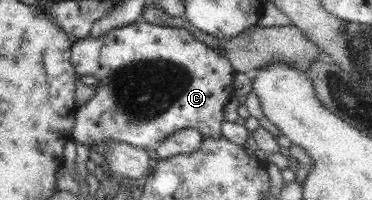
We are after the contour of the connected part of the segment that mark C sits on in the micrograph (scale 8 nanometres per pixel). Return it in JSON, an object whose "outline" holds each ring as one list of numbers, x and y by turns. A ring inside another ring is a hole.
{"outline":[[142,17,114,28,100,37,89,35,71,43,70,61,78,76,92,75,98,85,92,97,77,107,71,140,82,145,100,141,124,143,135,148,153,147,180,129,196,129,203,137,220,137,222,109,232,93,234,71,224,55,194,38,184,28,146,23]]}

